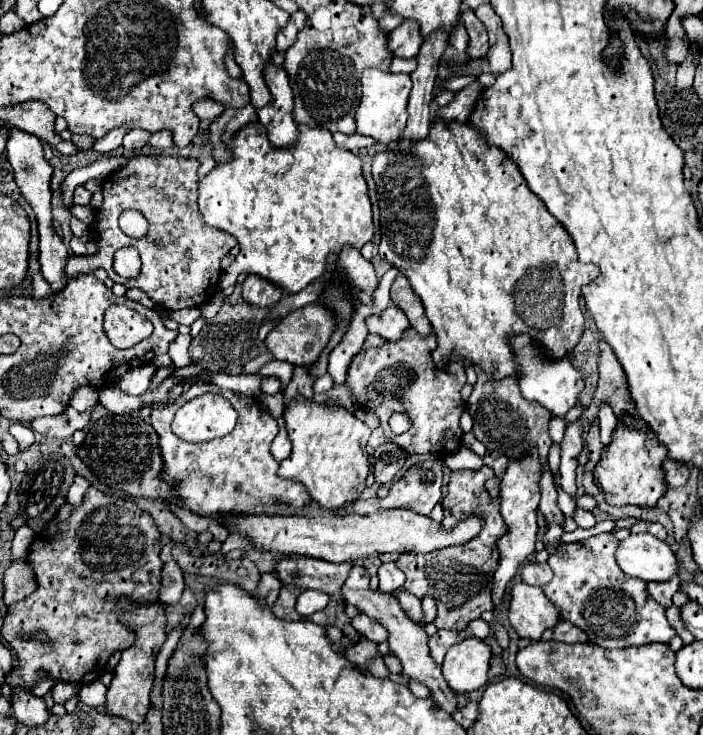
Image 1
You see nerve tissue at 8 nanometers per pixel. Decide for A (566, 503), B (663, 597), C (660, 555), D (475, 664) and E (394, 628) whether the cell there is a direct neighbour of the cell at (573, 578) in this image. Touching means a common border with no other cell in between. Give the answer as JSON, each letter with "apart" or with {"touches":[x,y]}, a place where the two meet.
{"A":"apart","B":{"touches":[653,598]},"C":{"touches":[621,568]},"D":"apart","E":"apart"}

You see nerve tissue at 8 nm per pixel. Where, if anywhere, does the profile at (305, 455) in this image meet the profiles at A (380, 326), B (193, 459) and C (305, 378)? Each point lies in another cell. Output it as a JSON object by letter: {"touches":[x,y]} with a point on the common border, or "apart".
{"A":"apart","B":{"touches":[294,480]},"C":{"touches":[298,395]}}

